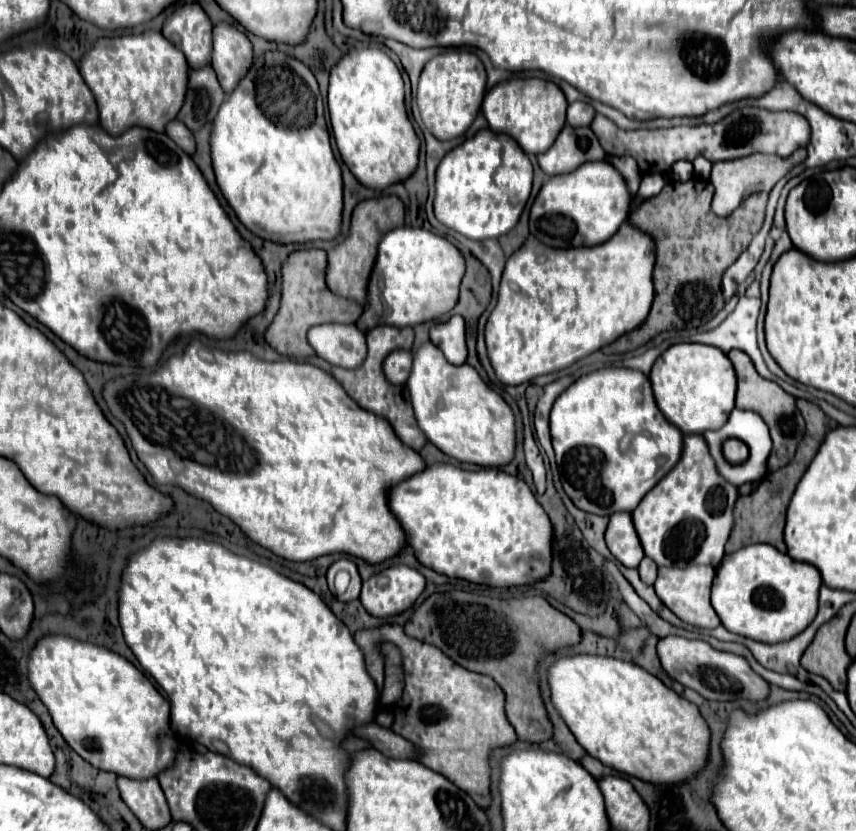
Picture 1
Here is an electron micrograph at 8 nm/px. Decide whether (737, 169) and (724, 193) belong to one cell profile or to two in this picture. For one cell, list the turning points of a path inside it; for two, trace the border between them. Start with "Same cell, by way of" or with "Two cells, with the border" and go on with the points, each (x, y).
Same cell, by way of (735, 184)

